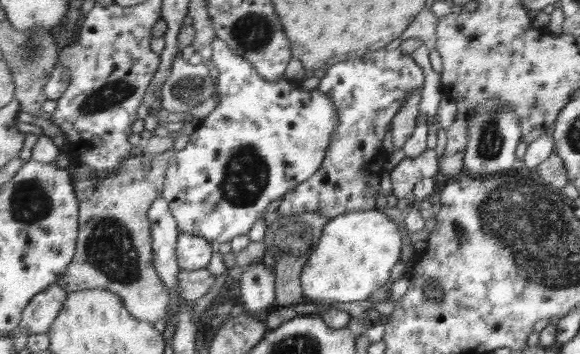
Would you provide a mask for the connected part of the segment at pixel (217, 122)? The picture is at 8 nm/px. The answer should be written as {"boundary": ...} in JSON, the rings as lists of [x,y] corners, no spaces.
{"boundary":[[[215,37],[210,43],[213,54],[208,64],[214,71],[216,79],[216,96],[219,98],[219,103],[216,109],[202,120],[196,131],[190,135],[190,142],[182,151],[176,152],[170,161],[169,170],[166,175],[165,189],[161,193],[161,198],[168,202],[172,217],[176,220],[177,228],[184,233],[193,234],[197,237],[205,238],[206,241],[218,246],[221,243],[232,241],[238,235],[247,235],[252,229],[257,219],[264,215],[264,209],[268,207],[270,201],[282,197],[284,193],[289,193],[294,188],[297,188],[302,182],[318,171],[318,167],[324,164],[325,153],[328,151],[329,145],[332,143],[334,129],[337,128],[338,117],[337,107],[330,101],[330,97],[326,97],[324,92],[318,90],[303,90],[298,83],[289,80],[268,81],[257,72],[257,68],[248,59],[234,52],[224,39]]]}

